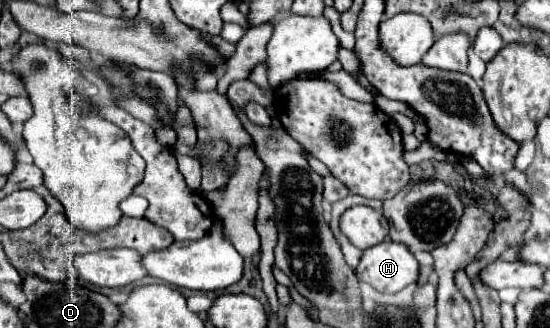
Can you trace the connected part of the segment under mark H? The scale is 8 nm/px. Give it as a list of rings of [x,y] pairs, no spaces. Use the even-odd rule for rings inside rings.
[[[382,242],[364,250],[356,276],[378,292],[400,292],[418,282],[418,260],[400,242]]]

